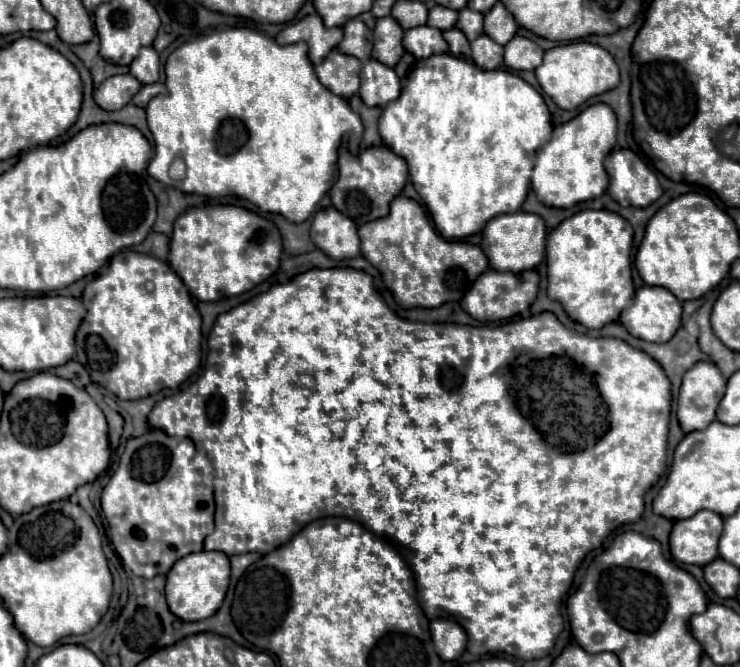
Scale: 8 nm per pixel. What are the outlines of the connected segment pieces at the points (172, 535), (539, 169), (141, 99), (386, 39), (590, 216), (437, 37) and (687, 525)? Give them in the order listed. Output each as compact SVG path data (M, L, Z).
M150 429L142 437L128 439L120 465L102 491L102 513L110 527L112 545L124 567L128 567L134 575L152 579L154 575L168 573L180 557L202 551L204 539L214 531L212 473L214 467L208 455L200 451L192 439L170 437L162 429Z
M594 103L594 105L590 105L590 107L586 107L582 113L578 113L574 119L570 119L568 123L562 123L562 125L557 125L555 126L553 122L551 121L551 116L550 116L550 123L552 123L552 133L550 133L550 139L548 141L544 141L544 145L540 145L540 149L538 149L538 153L536 153L536 165L532 167L532 175L530 175L530 185L528 185L528 192L529 191L534 191L536 193L536 197L544 203L544 205L548 205L548 207L572 207L572 205L576 205L576 203L580 203L580 201L588 201L588 199L596 199L596 197L600 197L606 189L608 189L608 173L606 173L606 169L604 169L604 159L606 159L606 155L614 149L614 145L616 145L616 129L618 129L618 123L616 123L616 115L614 115L614 111L612 111L612 107L610 105L606 105L606 103Z
M154 83L154 85L142 85L142 89L134 95L134 105L138 107L146 107L148 101L156 95L166 95L166 85L162 83Z
M382 17L376 21L374 29L374 49L372 57L376 61L382 61L388 67L394 67L398 59L404 55L402 47L402 27L394 21L394 17Z
M586 209L564 219L548 235L548 297L562 303L564 311L588 329L618 321L620 311L634 297L630 243L632 227L618 213Z
M420 25L420 27L408 29L406 37L404 37L404 45L406 45L406 51L410 51L418 59L448 51L442 31L430 27L430 25Z
M698 511L694 517L674 523L670 533L670 553L680 563L708 565L718 557L722 517L714 511Z

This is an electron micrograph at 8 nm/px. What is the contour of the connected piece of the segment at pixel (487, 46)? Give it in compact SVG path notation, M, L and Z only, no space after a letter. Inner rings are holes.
M482 33L478 39L470 43L472 47L472 59L480 69L498 69L502 63L502 45L498 45L494 39L490 39L486 33Z

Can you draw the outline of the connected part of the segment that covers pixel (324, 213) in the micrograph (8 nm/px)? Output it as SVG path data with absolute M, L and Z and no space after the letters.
M334 207L320 209L310 227L310 237L318 249L332 259L350 259L360 255L360 241L354 221Z

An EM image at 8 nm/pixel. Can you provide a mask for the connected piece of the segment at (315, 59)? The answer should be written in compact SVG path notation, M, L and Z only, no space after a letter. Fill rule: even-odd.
M314 13L294 25L288 25L276 37L278 45L292 45L298 41L308 45L308 57L316 65L322 63L324 57L342 41L342 29L326 29L322 19Z

